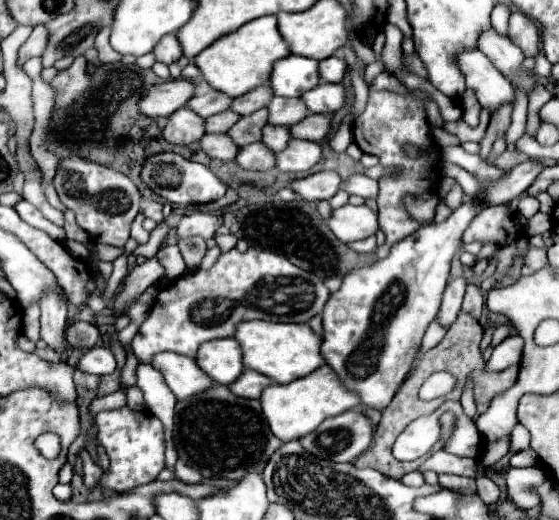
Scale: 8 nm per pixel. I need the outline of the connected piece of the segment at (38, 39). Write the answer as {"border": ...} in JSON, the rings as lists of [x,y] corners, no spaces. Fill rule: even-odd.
{"border":[[[36,26],[36,28],[32,30],[30,38],[28,38],[28,40],[20,46],[20,50],[18,50],[18,62],[16,62],[18,68],[22,68],[28,58],[42,54],[42,50],[44,50],[44,38],[46,38],[44,26]]]}

